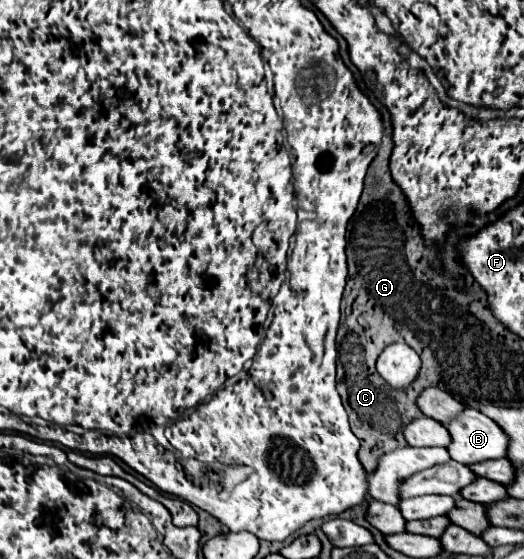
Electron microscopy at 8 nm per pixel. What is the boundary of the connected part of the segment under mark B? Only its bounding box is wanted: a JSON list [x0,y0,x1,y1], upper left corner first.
[448,408,508,464]

